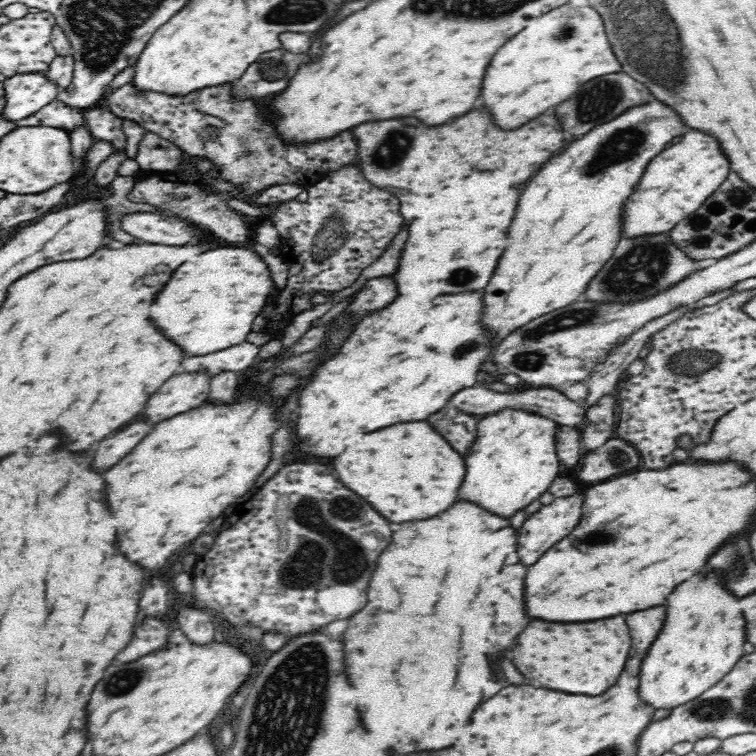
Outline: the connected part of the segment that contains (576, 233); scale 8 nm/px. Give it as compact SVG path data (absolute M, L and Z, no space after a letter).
M652 98L650 102L632 106L628 112L616 116L610 122L594 126L582 138L568 144L560 156L550 158L544 168L540 168L538 174L530 178L522 192L514 224L508 232L510 254L506 252L502 256L496 274L486 288L488 294L484 322L492 328L490 335L498 338L496 346L512 329L546 312L568 306L578 296L582 296L591 278L614 254L624 232L624 206L643 180L652 158L660 155L672 138L682 136L686 130L688 128L684 126L684 120L676 110L672 110L672 106Z

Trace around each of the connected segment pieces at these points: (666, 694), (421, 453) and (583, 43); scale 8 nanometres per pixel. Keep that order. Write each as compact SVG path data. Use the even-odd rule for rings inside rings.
M714 570L714 576L704 580L704 572L696 574L692 580L686 580L680 584L668 598L666 604L666 622L652 644L644 666L642 666L642 676L640 676L640 692L648 700L649 706L660 708L676 708L692 698L700 697L712 685L715 685L721 678L745 656L744 644L746 644L746 618L742 612L734 610L736 604L736 594L728 590L724 574Z
M428 420L424 422L400 422L394 426L388 426L384 430L376 430L372 434L362 434L360 442L354 446L348 446L336 460L334 468L338 478L348 486L354 488L360 496L364 496L382 516L386 516L390 522L406 522L406 520L424 520L430 516L436 516L440 510L446 510L458 500L458 490L464 482L466 466L464 456L440 436L440 432L430 426Z
M562 4L554 10L550 10L542 20L530 24L524 28L520 34L516 34L506 46L500 48L500 52L494 56L492 66L488 68L484 76L484 92L482 100L494 114L496 122L502 128L516 128L540 112L546 112L550 106L556 106L564 100L568 100L584 82L612 74L612 72L622 72L620 62L608 42L604 20L592 6L584 8L574 8L572 4Z

